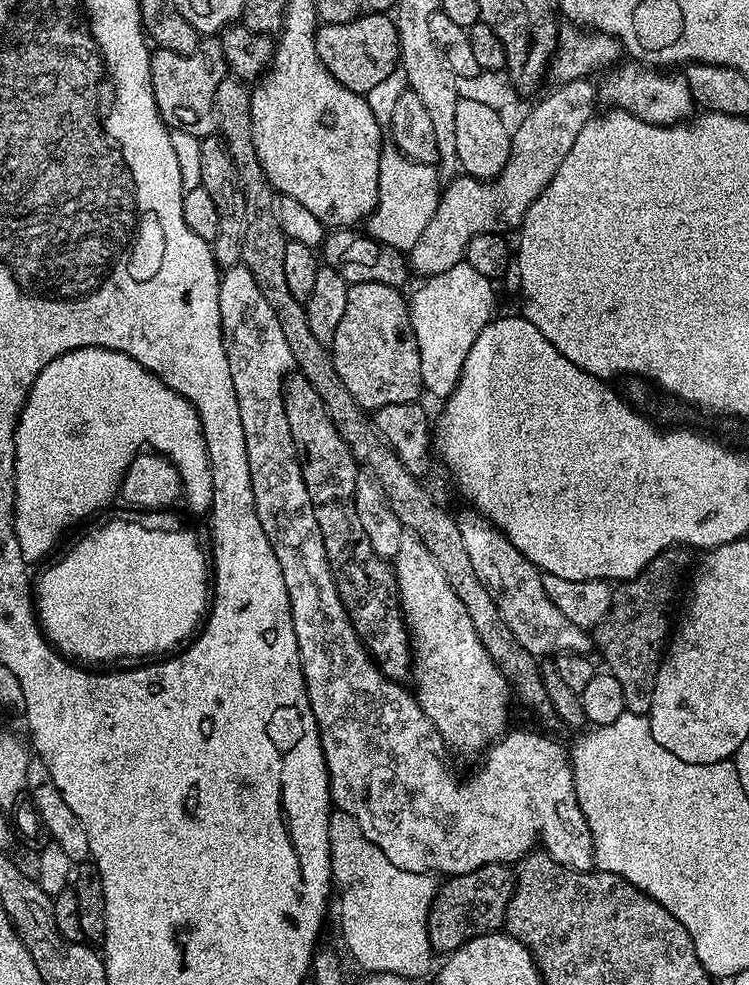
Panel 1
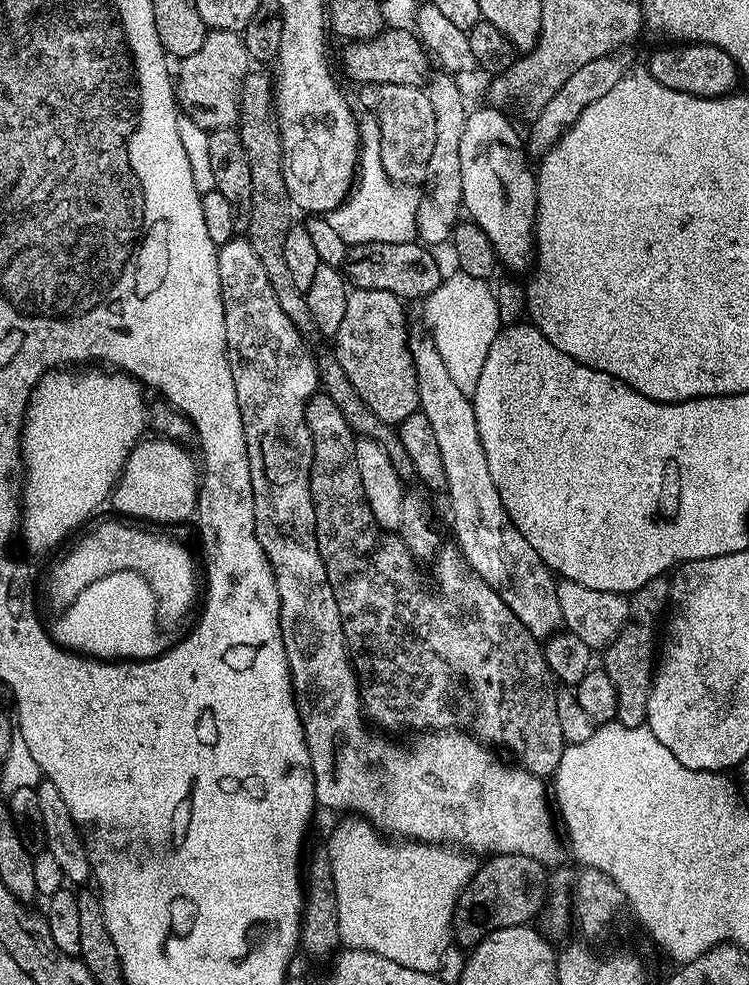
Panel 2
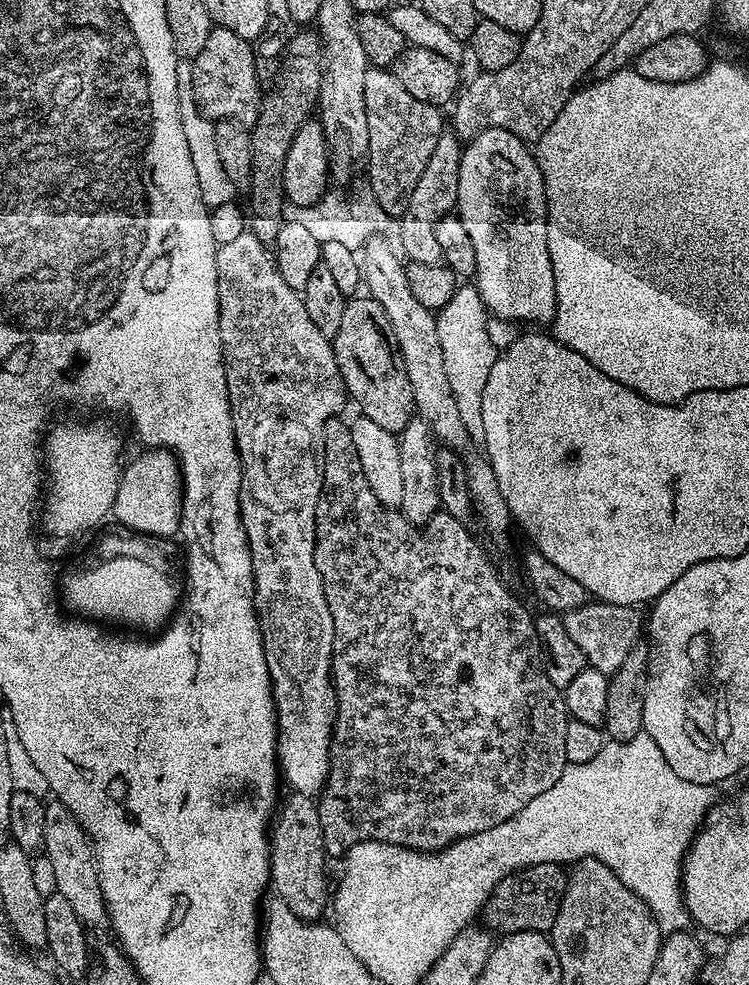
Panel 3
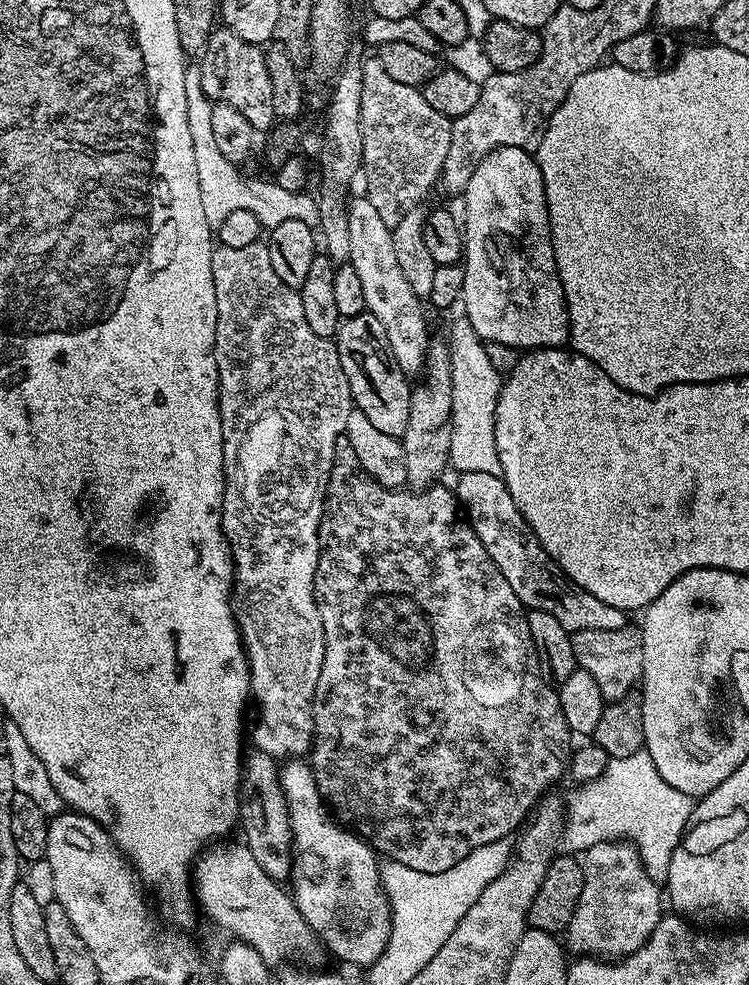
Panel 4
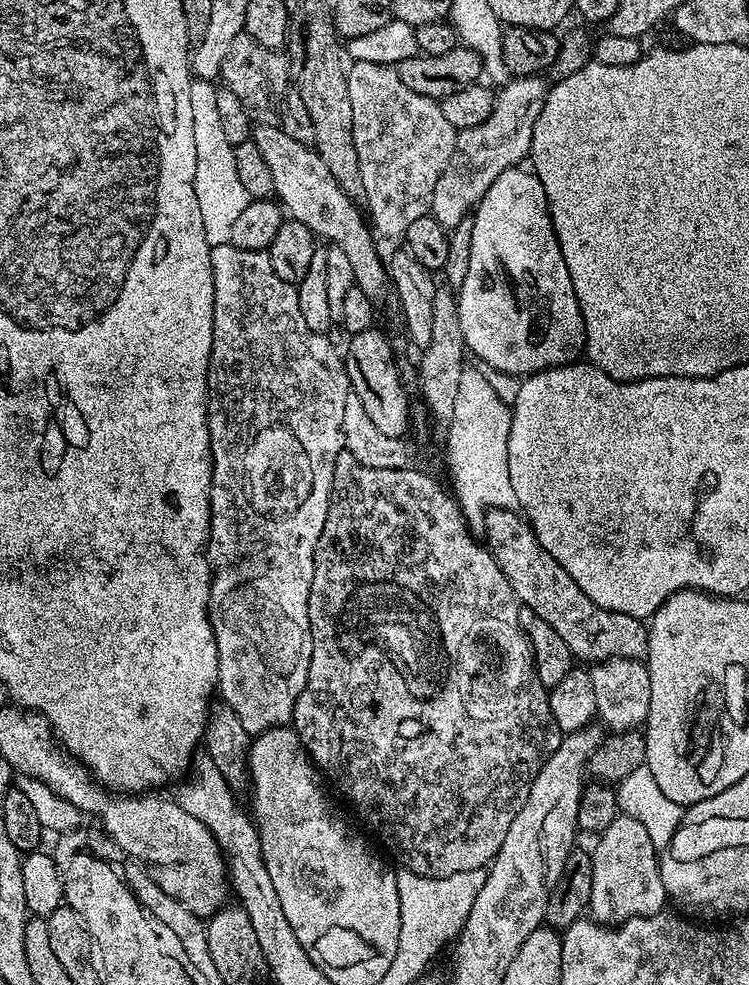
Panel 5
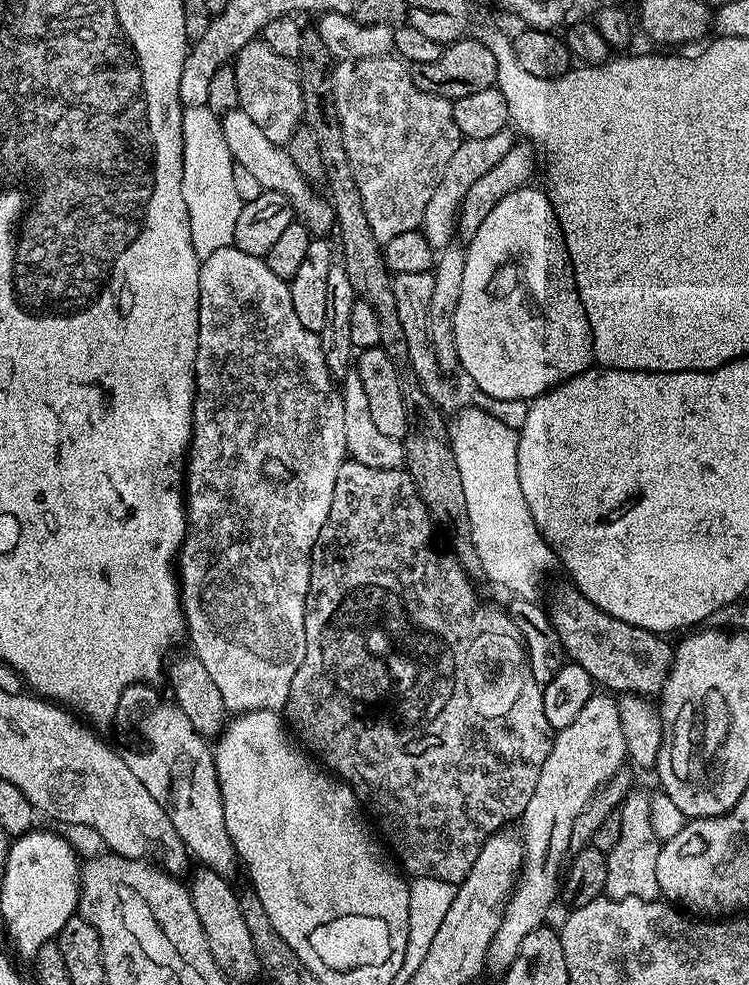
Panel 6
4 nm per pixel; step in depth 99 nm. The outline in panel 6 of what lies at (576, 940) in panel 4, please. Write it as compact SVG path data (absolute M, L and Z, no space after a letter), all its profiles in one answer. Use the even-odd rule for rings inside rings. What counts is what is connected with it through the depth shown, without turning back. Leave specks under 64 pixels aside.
M633 790L618 809L621 836L617 845L606 854L606 886L604 896L610 900L621 900L627 896L637 896L643 900L661 899L658 884L658 854L661 841L654 834L654 822L650 814L649 793Z

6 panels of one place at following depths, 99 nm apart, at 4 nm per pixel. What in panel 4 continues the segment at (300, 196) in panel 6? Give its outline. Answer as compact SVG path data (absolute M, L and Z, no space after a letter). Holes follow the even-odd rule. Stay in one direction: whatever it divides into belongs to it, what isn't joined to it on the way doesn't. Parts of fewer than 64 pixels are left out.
M360 194L348 206L348 225L350 226L350 262L358 279L362 281L362 291L366 294L366 310L382 322L386 338L394 350L398 366L409 378L416 378L423 373L424 359L428 349L430 333L428 320L424 317L422 298L410 290L410 282L402 275L398 258L394 254L392 229L378 218L378 210L370 206L367 195Z

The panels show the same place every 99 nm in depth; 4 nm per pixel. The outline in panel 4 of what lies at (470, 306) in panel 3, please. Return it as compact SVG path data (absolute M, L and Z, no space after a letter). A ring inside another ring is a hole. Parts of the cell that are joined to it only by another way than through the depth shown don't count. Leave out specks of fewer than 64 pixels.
M459 318L446 333L450 350L450 382L452 383L452 433L450 464L457 473L478 471L500 475L498 446L494 442L494 418L500 397L502 376L492 365L489 345L470 326L467 318Z

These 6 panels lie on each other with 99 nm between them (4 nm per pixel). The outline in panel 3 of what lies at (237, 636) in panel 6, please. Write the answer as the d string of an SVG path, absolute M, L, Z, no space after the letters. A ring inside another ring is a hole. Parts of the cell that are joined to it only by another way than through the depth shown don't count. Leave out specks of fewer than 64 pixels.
M251 230L238 234L238 238L219 245L216 249L216 281L218 282L218 306L220 307L220 337L224 343L224 369L228 401L232 411L232 425L236 435L236 449L240 451L240 521L246 530L252 559L252 577L256 587L256 614L260 621L260 633L266 654L266 666L272 679L272 701L276 707L276 754L278 766L286 777L286 784L292 792L313 798L319 797L324 789L324 779L328 777L328 743L332 740L332 724L336 720L336 690L332 686L332 643L334 642L334 618L330 618L330 606L322 586L322 578L316 565L316 504L320 500L320 491L324 485L324 433L329 420L346 401L344 379L336 361L336 351L329 337L323 336L310 322L306 314L304 297L296 292L278 274L273 253Z

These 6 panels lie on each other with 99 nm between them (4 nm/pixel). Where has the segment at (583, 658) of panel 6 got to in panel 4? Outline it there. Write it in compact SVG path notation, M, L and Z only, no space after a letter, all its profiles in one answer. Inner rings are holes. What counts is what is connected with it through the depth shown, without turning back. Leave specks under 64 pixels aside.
M468 471L461 473L457 479L454 491L472 532L478 535L478 540L498 570L502 571L506 582L513 587L514 594L517 594L525 609L545 610L548 614L554 614L554 618L569 634L584 629L614 630L627 627L627 613L614 606L606 606L589 591L582 590L550 558L529 523L522 518L502 476Z

